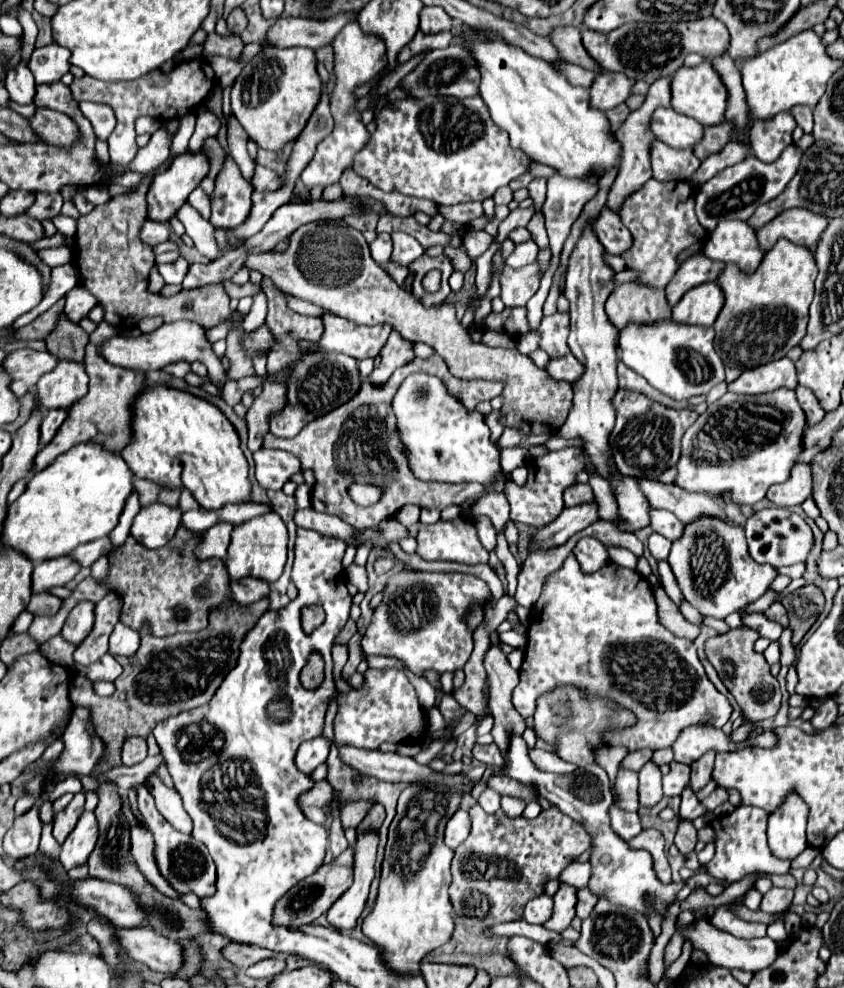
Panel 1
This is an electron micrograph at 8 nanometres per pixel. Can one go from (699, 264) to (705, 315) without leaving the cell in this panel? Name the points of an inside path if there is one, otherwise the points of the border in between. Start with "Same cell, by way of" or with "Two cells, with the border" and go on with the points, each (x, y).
Two cells, with the border (671, 308), (692, 287), (697, 287), (702, 285), (702, 283), (717, 282)

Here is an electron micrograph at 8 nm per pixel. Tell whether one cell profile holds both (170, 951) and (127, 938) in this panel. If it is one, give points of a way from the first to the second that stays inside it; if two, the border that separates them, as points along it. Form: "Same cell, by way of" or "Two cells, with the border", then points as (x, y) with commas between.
Same cell, by way of (149, 948)

